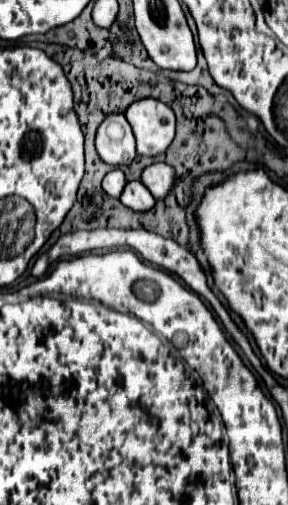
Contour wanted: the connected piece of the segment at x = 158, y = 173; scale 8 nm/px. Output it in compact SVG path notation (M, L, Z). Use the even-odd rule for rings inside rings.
M154 163L154 165L148 165L144 171L142 171L142 179L140 179L148 191L156 197L156 199L164 199L174 183L174 169L166 163Z

